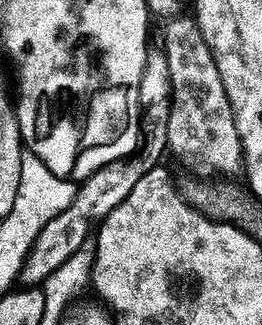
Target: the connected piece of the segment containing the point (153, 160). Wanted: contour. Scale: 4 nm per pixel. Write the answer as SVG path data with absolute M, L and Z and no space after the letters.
M167 97L154 99L145 108L144 119L139 119L138 125L142 137L135 151L121 161L111 162L98 168L93 174L83 179L79 183L71 204L62 212L58 212L58 216L54 216L54 220L50 220L46 224L46 228L42 228L42 232L36 237L32 250L28 253L28 259L24 261L24 267L20 269L19 281L24 286L40 286L55 269L65 264L70 256L84 248L94 227L103 222L104 217L110 211L118 208L118 204L122 204L122 200L126 200L126 196L130 196L134 184L138 184L138 180L142 180L142 176L146 176L146 172L150 172L150 168L157 166L163 159L160 157L165 157L168 145L166 140L168 103Z

